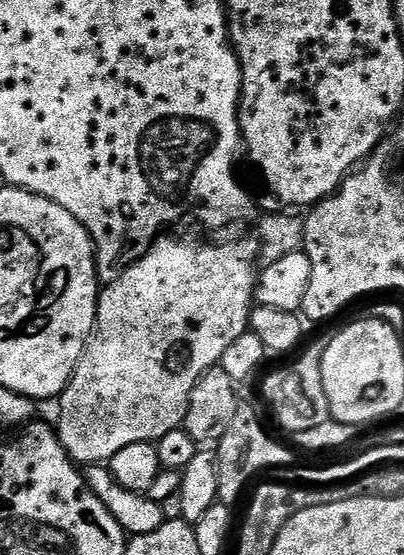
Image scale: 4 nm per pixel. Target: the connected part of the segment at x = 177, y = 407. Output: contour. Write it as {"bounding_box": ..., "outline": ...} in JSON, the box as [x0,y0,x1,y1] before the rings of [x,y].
{"bounding_box":[58,234,258,465],"outline":[[[164,234],[153,240],[145,256],[135,260],[117,280],[111,281],[101,291],[100,301],[96,304],[96,327],[92,338],[88,341],[88,346],[84,349],[70,382],[58,397],[60,403],[58,435],[62,446],[68,451],[68,457],[77,465],[103,465],[110,462],[114,454],[118,454],[118,450],[123,450],[125,446],[134,446],[134,442],[143,444],[158,442],[166,434],[170,434],[170,430],[181,427],[186,418],[188,396],[194,390],[194,386],[211,368],[219,365],[222,354],[226,354],[226,349],[230,347],[230,342],[234,342],[234,338],[238,338],[243,332],[249,331],[258,279],[257,241],[232,240],[229,244],[203,244],[200,240],[179,240],[176,236],[168,235]]]}

